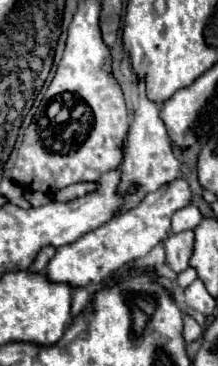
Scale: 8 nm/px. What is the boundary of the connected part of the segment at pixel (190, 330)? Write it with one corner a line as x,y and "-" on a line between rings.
183,315
183,337
186,343
190,343
202,336
202,327
190,317
190,315

